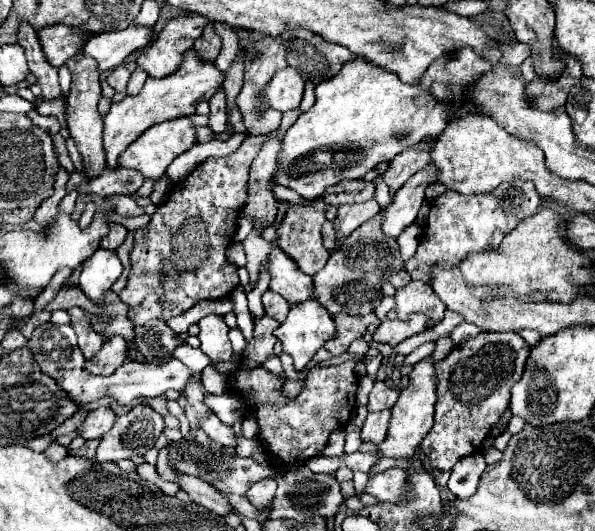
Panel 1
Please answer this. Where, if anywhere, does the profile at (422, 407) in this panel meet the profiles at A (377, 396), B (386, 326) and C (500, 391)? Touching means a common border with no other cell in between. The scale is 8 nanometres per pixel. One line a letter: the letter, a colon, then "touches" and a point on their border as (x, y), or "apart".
A: touches (396, 401)
B: apart
C: touches (434, 408)

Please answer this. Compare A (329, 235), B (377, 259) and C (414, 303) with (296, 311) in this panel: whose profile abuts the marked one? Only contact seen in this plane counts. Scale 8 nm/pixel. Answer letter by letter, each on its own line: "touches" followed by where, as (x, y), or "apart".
A: apart
B: touches (323, 306)
C: apart

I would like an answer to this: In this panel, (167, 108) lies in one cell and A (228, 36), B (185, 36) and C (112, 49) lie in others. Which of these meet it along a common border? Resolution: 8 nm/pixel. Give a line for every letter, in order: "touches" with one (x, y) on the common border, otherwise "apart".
A: touches (218, 69)
B: touches (172, 71)
C: apart

